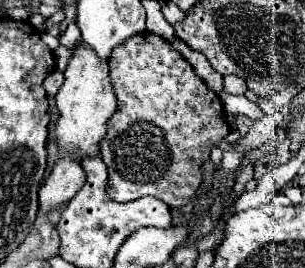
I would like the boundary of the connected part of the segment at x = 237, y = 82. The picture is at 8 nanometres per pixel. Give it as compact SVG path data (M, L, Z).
M223 76L223 92L232 95L243 95L247 90L245 80L239 76Z

